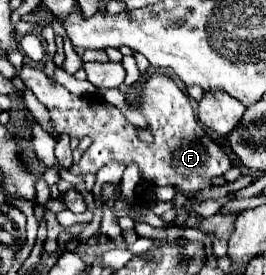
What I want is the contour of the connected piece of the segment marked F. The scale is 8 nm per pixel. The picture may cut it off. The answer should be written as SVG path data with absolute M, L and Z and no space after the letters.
M24 65L20 77L26 85L28 85L28 75L34 75L30 79L30 89L38 97L38 101L46 105L54 133L70 135L72 139L78 141L84 137L92 139L92 145L86 149L80 161L70 165L70 173L84 177L84 175L96 175L110 161L120 161L124 165L136 163L140 169L140 183L136 185L134 201L140 205L148 201L146 193L152 187L174 185L180 193L196 193L204 187L210 187L214 177L222 177L230 167L234 167L234 161L228 157L228 153L196 121L188 95L182 93L176 81L166 73L154 71L152 75L142 79L136 87L136 97L130 99L130 105L138 109L148 121L146 131L150 131L154 137L154 143L150 145L138 139L136 135L138 127L128 123L122 117L120 109L114 107L112 103L100 97L90 99L90 97L72 95L60 83L54 83L44 73L36 73L32 67Z

